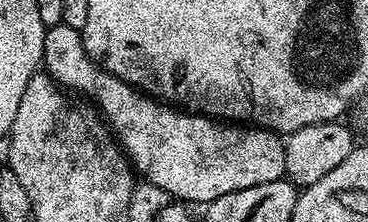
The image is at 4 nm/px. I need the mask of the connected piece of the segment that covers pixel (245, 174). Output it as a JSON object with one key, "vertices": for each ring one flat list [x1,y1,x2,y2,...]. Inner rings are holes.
{"vertices":[[61,22,46,30,43,67,58,87,68,89,96,104,117,142,129,156,136,174,144,182,159,185,159,189,166,191,174,200,184,201,189,205,208,205,223,197,223,193,235,193,239,189,251,189,251,185,267,185,267,181,285,178,285,139,278,132,252,125,234,125,229,121,210,119,208,115,179,113,176,106,166,105,104,71,87,53,81,40,81,32,71,29,71,25]]}

